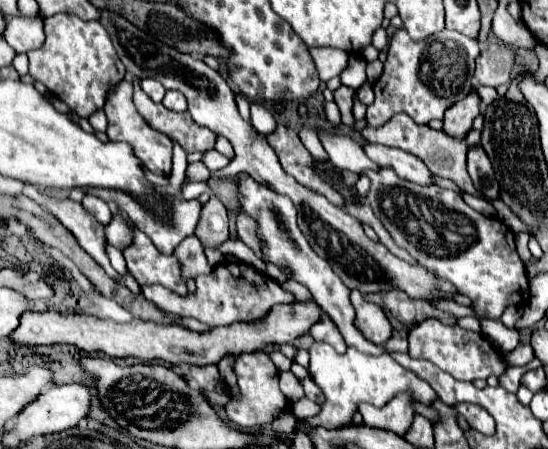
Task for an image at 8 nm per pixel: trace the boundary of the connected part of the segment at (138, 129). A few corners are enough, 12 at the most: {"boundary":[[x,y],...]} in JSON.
{"boundary":[[132,83],[108,95],[110,141],[126,141],[156,175],[172,171],[172,139],[132,103]]}

